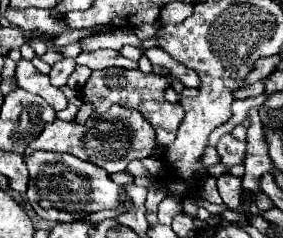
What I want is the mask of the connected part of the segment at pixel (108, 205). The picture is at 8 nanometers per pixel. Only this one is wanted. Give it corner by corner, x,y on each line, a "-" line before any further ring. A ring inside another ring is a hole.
34,152
28,160
30,182
26,190
26,198
36,210
36,214
44,220
52,222
78,222
78,218
88,216
94,210
116,210
122,208
122,214
134,210
132,198
124,192
120,184
116,184
110,174
92,162
84,162
70,154
56,152
-
44,156
64,156
60,162
44,162

